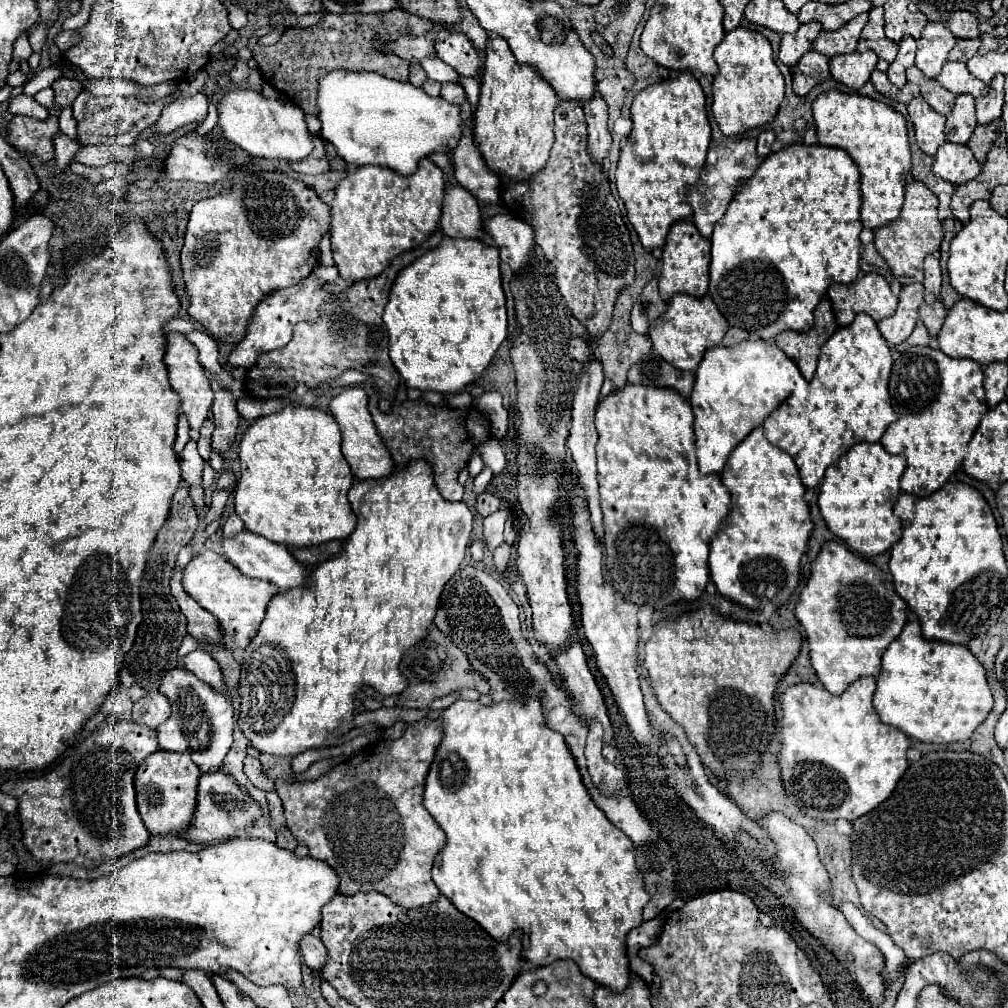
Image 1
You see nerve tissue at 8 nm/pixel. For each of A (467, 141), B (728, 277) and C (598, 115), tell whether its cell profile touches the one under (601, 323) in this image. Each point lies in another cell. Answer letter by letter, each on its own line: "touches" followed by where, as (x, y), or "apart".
A: touches (498, 189)
B: apart
C: touches (586, 138)

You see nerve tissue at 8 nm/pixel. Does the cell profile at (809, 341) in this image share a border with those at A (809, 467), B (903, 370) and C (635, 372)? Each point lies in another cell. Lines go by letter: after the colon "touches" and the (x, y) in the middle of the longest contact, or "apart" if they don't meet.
A: touches (816, 365)
B: apart
C: apart

